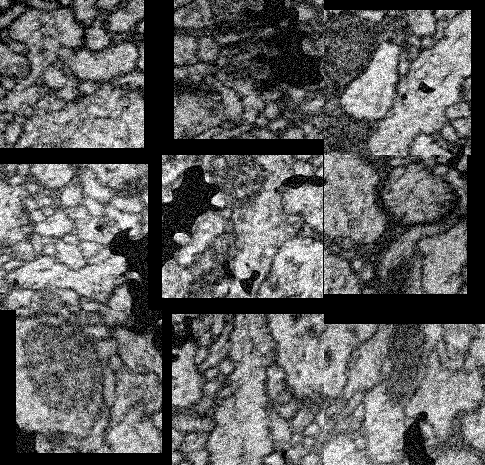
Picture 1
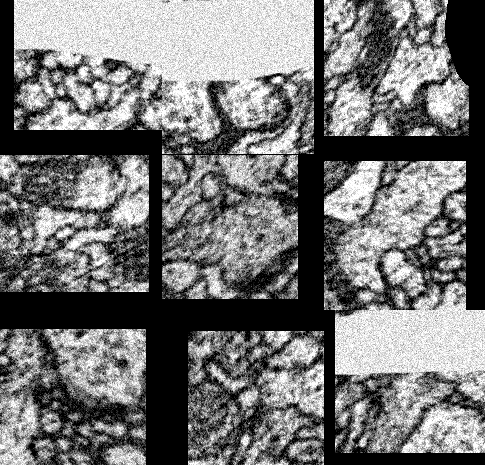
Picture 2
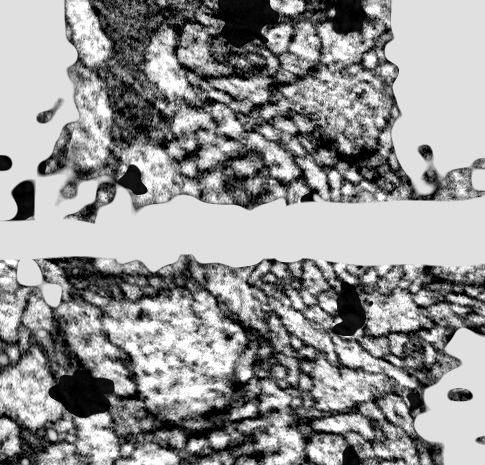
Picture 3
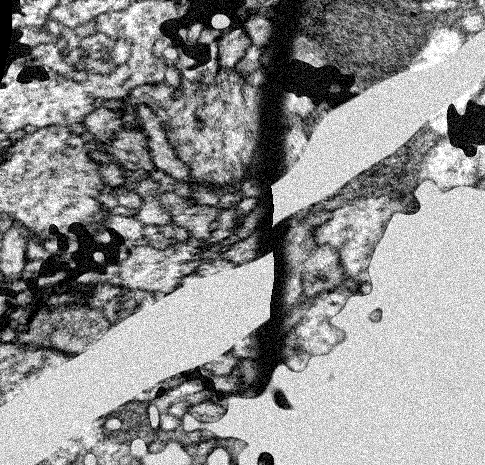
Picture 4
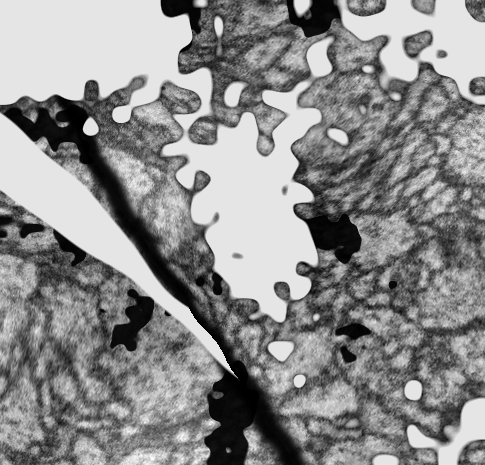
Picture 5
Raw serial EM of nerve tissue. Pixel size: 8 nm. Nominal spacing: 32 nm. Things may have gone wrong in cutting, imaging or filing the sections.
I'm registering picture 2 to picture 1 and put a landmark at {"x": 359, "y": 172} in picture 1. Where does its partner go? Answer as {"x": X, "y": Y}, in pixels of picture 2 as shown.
{"x": 334, "y": 297}

